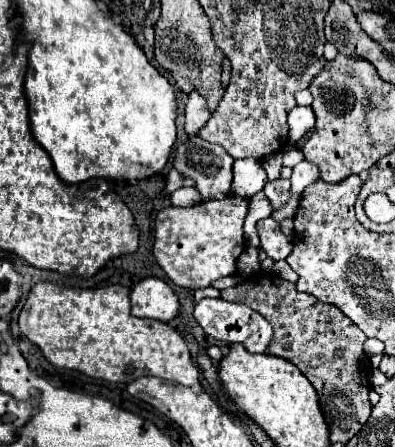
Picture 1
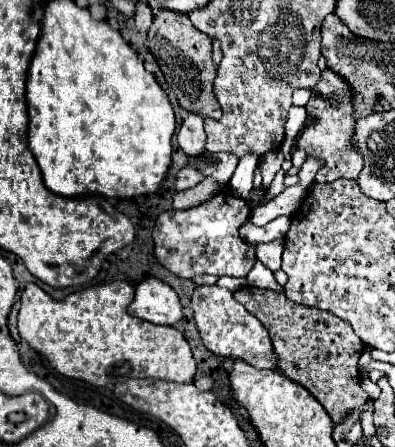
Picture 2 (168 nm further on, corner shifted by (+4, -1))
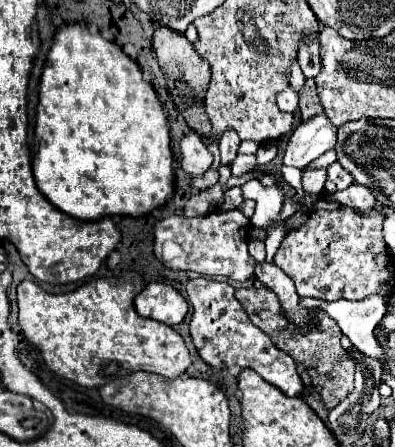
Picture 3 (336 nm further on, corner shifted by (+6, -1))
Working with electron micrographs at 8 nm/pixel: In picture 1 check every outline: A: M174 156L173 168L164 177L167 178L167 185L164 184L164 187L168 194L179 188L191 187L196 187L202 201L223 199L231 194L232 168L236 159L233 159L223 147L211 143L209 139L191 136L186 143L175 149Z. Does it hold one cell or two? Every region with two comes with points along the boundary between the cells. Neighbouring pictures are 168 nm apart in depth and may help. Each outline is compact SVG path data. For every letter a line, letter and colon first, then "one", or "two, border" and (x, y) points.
A: two, border (173, 168), (191, 178), (194, 181), (194, 186)

